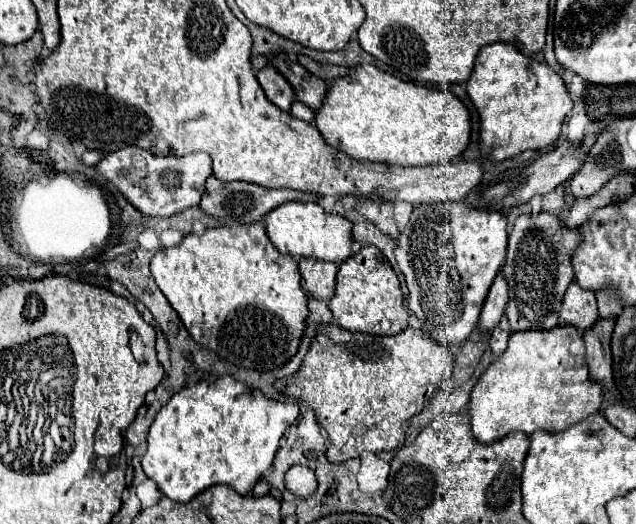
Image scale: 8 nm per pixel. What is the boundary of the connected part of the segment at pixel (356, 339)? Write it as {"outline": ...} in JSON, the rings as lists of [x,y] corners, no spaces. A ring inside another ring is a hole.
{"outline":[[[325,323],[317,327],[317,335],[313,337],[307,355],[303,357],[299,371],[293,377],[275,381],[275,389],[313,405],[317,423],[327,431],[331,443],[327,449],[327,459],[331,463],[341,463],[351,457],[361,457],[363,451],[381,453],[401,447],[405,441],[403,423],[421,413],[425,401],[447,373],[453,374],[451,351],[441,347],[441,343],[421,335],[419,329],[407,327],[393,337],[375,337],[369,333],[351,333],[335,323]]]}

